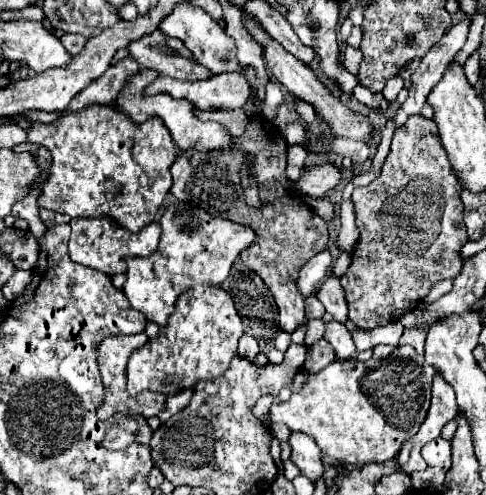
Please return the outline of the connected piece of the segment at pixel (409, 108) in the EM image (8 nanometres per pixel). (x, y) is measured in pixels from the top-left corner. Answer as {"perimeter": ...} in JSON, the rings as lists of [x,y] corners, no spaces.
{"perimeter":[[[465,16],[451,30],[447,30],[445,36],[419,62],[417,70],[411,76],[409,98],[397,108],[395,116],[391,118],[395,122],[395,128],[401,128],[407,122],[409,116],[421,112],[421,106],[425,104],[427,94],[441,80],[441,76],[445,74],[447,66],[453,62],[453,56],[461,50],[467,30],[469,30],[469,18]]]}

